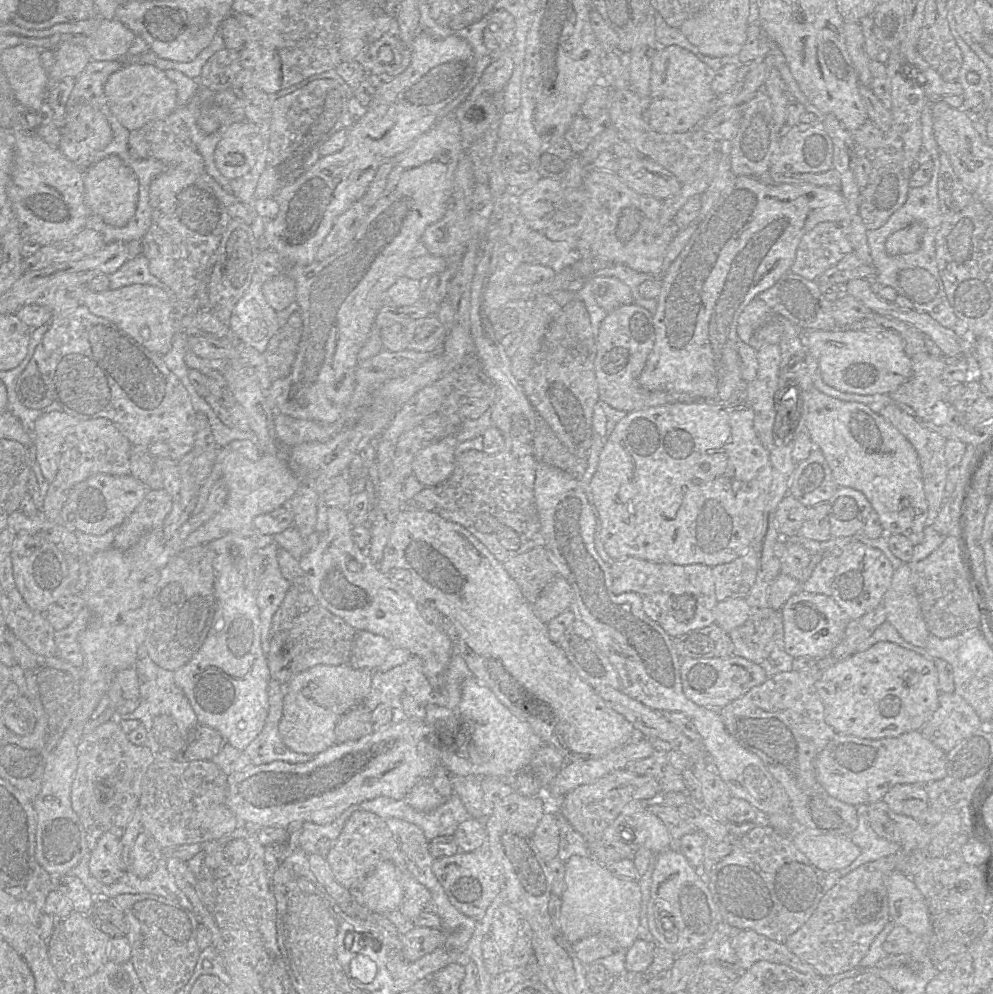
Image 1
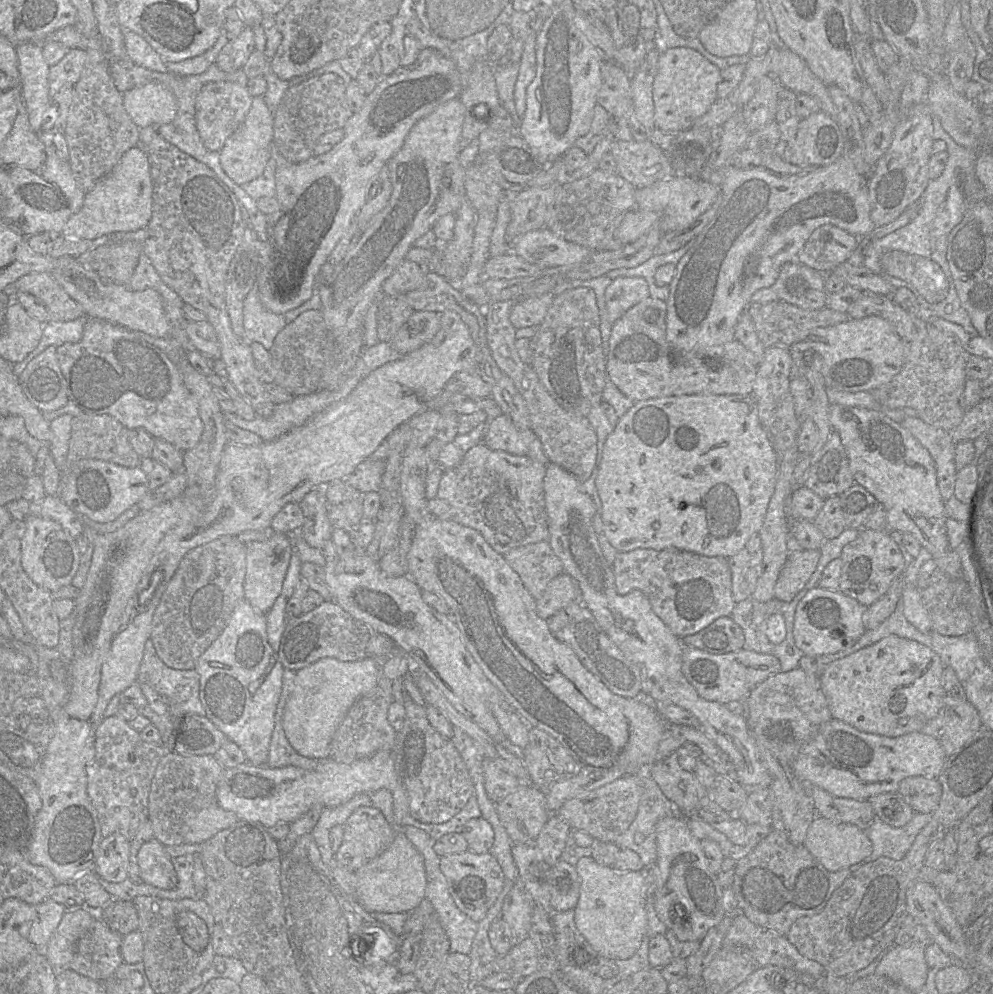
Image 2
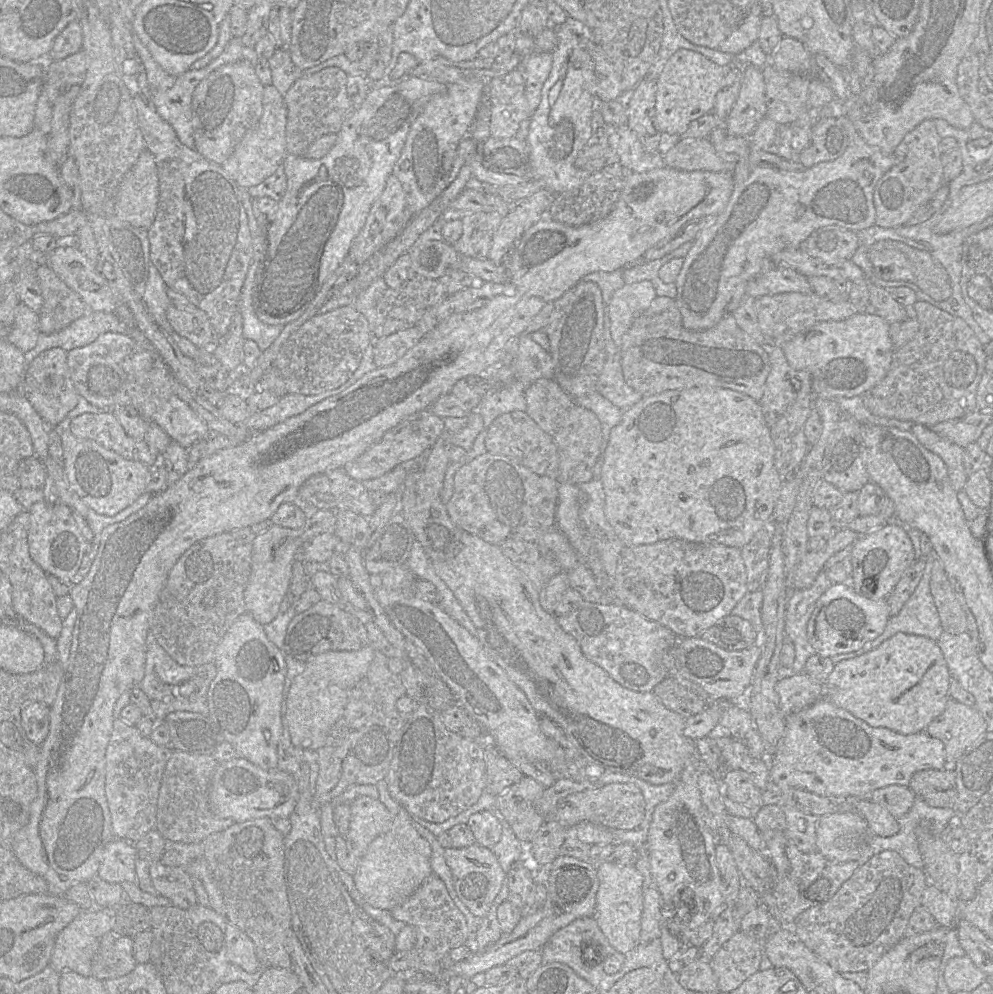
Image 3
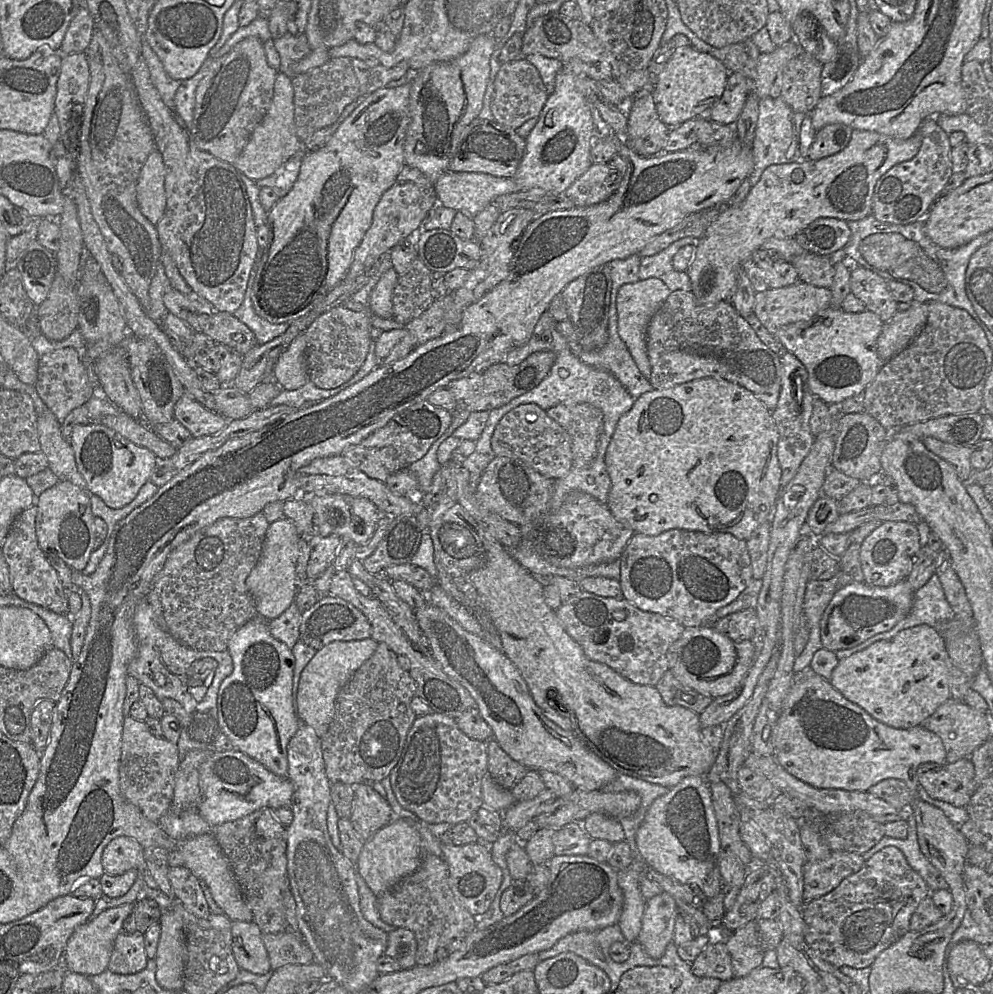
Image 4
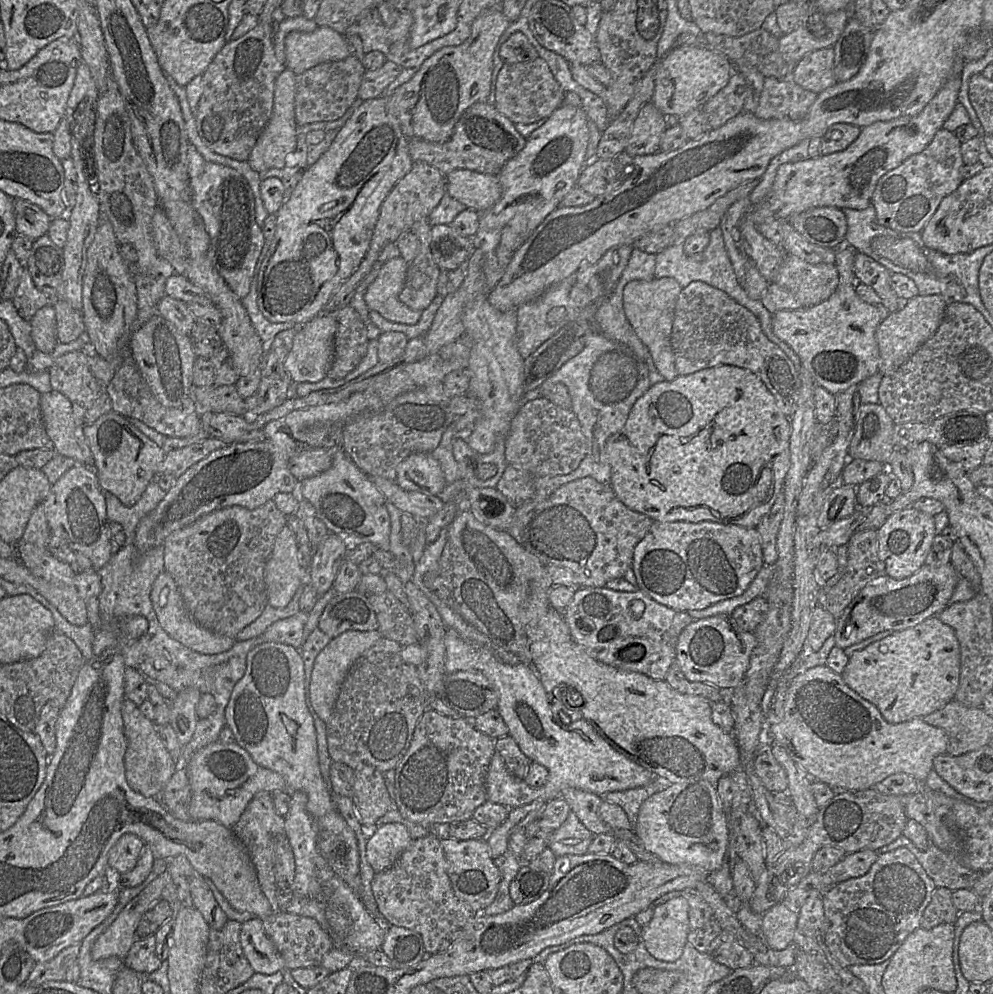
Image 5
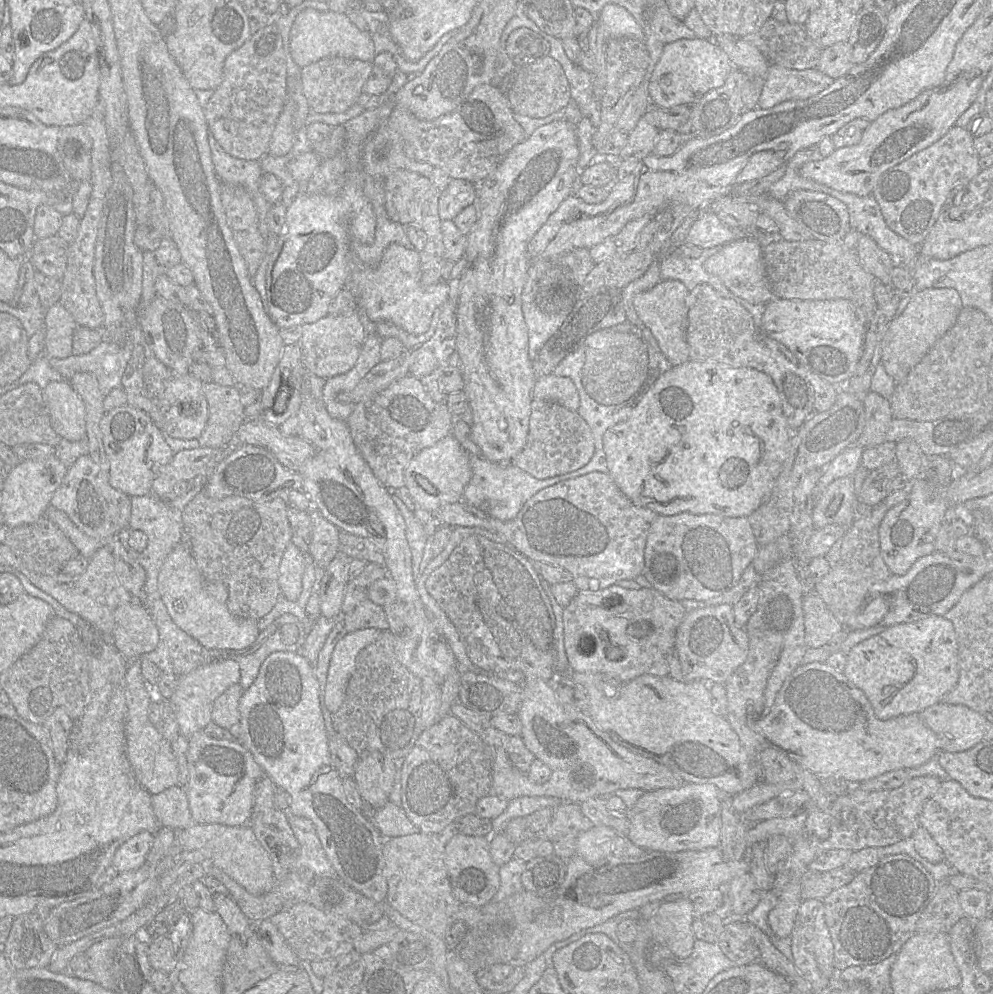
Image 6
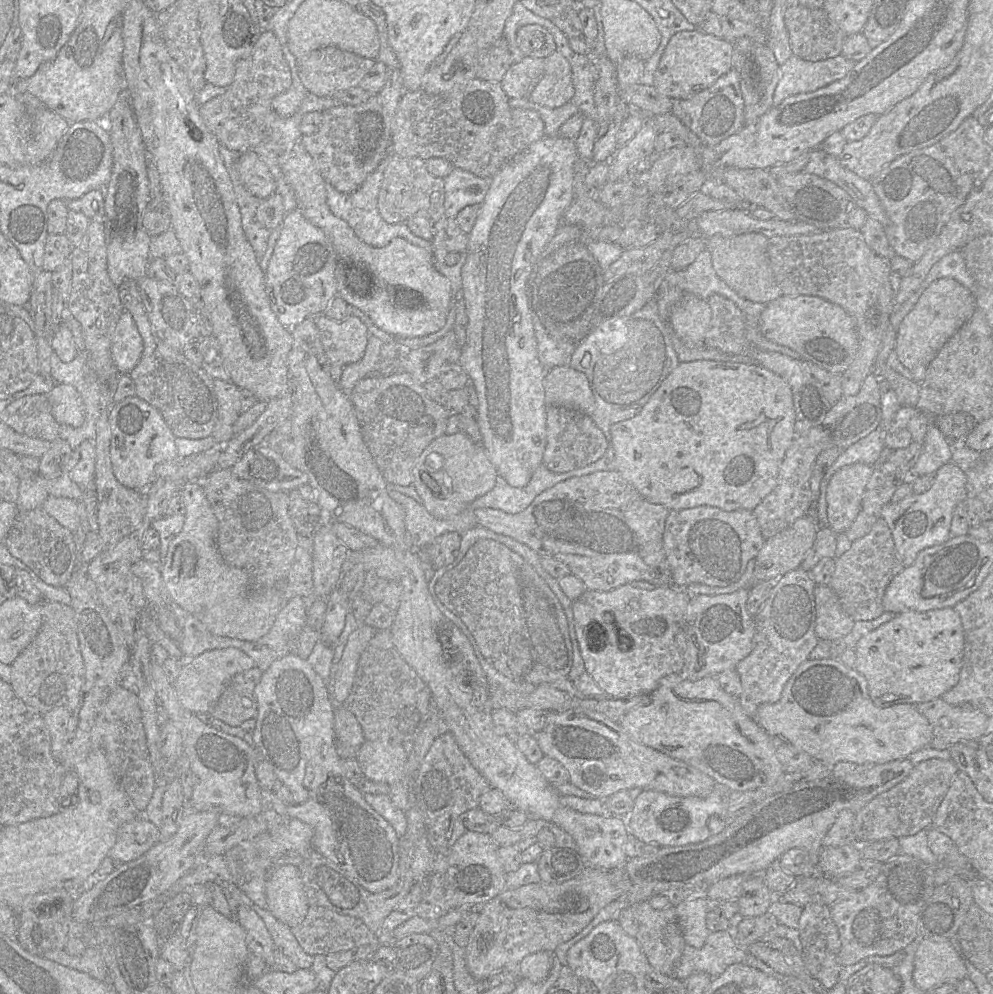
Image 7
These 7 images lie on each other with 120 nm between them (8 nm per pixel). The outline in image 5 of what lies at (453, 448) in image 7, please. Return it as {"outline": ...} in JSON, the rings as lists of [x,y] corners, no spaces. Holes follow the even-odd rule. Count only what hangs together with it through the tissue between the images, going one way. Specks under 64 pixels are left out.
{"outline":[[[414,453],[397,467],[395,482],[405,491],[438,496],[447,485],[440,463],[431,453]]]}

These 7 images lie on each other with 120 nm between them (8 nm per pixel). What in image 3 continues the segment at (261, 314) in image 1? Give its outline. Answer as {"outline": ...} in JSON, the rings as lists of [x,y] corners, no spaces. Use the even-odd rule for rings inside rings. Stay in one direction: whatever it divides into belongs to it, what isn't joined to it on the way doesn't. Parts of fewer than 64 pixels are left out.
{"outline":[[[249,265],[238,300],[238,310],[242,316],[244,340],[253,340],[263,351],[279,336],[284,325],[266,324],[256,316],[253,310],[252,291],[260,270],[261,265]]]}

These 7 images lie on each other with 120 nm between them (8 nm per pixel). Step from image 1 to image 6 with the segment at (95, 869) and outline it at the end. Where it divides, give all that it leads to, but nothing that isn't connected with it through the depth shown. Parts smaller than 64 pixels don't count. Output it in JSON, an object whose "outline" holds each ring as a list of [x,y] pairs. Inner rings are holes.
{"outline":[[[147,831],[132,836],[117,848],[111,865],[118,873],[140,868],[145,864],[153,839],[154,835]]]}

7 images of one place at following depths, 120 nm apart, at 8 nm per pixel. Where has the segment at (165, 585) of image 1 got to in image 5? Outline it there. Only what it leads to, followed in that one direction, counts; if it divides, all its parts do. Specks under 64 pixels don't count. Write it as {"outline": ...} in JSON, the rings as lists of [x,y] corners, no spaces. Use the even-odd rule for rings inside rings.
{"outline":[[[269,500],[253,510],[234,505],[212,511],[166,538],[163,544],[164,571],[175,580],[189,614],[200,626],[215,634],[236,639],[242,629],[262,614],[268,605],[265,566],[277,535],[286,525],[286,515],[273,500]]]}

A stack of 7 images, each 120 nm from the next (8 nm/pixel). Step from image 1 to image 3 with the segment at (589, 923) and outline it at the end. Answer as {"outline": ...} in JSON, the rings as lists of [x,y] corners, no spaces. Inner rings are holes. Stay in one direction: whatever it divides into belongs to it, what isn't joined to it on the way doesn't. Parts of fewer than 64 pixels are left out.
{"outline":[[[602,862],[596,865],[599,888],[593,918],[611,947],[622,954],[634,949],[640,942],[643,912],[643,876],[634,865],[616,865]]]}

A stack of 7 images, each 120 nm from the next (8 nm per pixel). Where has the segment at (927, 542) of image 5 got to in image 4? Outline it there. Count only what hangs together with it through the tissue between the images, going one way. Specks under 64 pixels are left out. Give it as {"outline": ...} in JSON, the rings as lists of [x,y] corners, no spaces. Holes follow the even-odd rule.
{"outline":[[[905,521],[882,522],[860,544],[860,562],[864,582],[872,586],[889,587],[905,580],[920,548],[916,524]]]}

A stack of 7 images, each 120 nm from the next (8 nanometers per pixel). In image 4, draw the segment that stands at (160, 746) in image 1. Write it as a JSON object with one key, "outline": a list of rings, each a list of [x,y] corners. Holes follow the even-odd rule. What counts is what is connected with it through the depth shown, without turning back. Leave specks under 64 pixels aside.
{"outline":[[[147,599],[137,605],[133,616],[133,625],[137,652],[128,666],[128,675],[137,679],[141,685],[150,688],[160,701],[172,698],[179,702],[187,712],[205,713],[217,721],[218,691],[222,681],[233,672],[234,668],[230,653],[227,650],[221,652],[196,651],[181,644],[154,621],[153,610]],[[209,658],[217,662],[210,686],[205,686],[205,679],[201,686],[189,687],[187,673],[190,667],[195,661]]]}

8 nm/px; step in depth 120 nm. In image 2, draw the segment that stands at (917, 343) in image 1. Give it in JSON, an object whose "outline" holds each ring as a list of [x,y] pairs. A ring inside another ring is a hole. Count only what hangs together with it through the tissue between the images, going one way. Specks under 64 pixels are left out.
{"outline":[[[862,292],[847,313],[850,319],[862,319],[873,315],[880,316],[891,324],[903,343],[909,344],[915,339],[917,329],[912,322],[911,315],[892,297]]]}

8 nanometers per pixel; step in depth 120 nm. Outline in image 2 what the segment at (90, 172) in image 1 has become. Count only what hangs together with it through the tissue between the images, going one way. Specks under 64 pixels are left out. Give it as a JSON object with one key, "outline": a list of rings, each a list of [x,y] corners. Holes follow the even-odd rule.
{"outline":[[[139,147],[127,150],[112,171],[85,193],[82,207],[65,223],[60,234],[70,238],[101,241],[114,232],[147,227],[152,214],[152,179],[146,153]]]}

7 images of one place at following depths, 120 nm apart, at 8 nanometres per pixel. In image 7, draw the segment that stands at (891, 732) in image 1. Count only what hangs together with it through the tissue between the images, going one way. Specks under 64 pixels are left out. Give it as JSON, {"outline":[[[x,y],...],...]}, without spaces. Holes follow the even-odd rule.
{"outline":[[[954,607],[934,609],[925,612],[907,611],[897,614],[891,621],[881,625],[877,629],[863,636],[854,648],[856,654],[856,664],[854,669],[862,674],[868,683],[869,696],[873,703],[879,708],[889,708],[896,704],[920,704],[941,698],[941,696],[953,688],[959,681],[962,660],[964,654],[964,632],[960,615]]]}

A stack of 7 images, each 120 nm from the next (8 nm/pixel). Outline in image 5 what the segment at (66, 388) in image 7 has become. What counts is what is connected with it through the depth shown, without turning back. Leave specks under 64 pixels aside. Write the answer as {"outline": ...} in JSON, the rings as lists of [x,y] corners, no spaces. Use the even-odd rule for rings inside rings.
{"outline":[[[51,390],[41,394],[40,409],[45,431],[53,442],[55,453],[74,459],[76,464],[90,466],[91,451],[80,433],[80,428],[76,427],[70,400],[62,393]]]}

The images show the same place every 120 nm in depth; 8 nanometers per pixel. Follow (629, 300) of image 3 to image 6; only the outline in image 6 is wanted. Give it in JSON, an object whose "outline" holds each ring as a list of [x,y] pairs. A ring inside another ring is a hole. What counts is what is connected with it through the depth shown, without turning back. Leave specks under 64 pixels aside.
{"outline":[[[665,280],[650,290],[636,294],[633,298],[633,308],[637,316],[652,333],[659,350],[671,368],[689,361],[689,347],[686,341],[688,292],[689,290],[682,282]]]}

